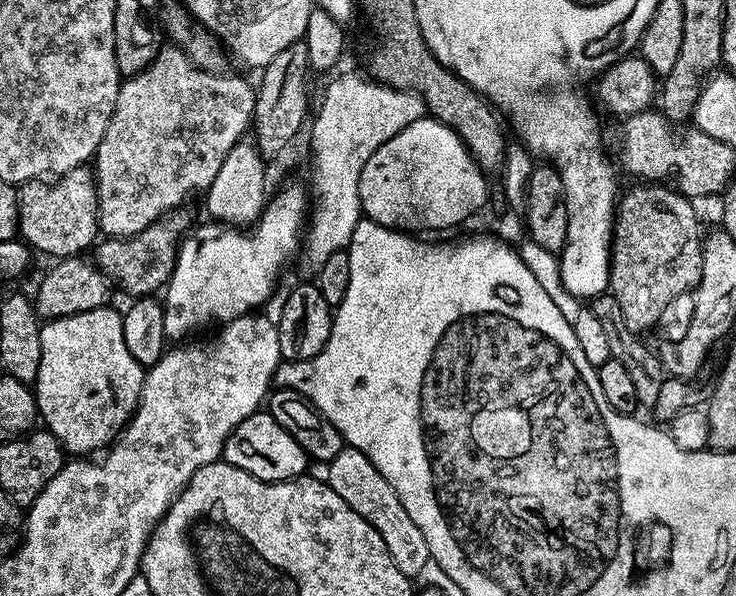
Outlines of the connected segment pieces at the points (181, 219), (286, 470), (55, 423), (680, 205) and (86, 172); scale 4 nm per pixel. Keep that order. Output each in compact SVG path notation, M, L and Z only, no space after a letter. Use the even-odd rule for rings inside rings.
M180 210L173 211L134 236L101 239L94 248L96 267L115 287L117 284L122 291L129 292L129 297L139 298L159 293L159 288L161 291L167 285L168 279L172 277L176 256L180 252L181 239L189 227L184 214Z
M257 410L242 418L238 426L234 426L224 443L222 460L223 463L238 466L238 470L246 470L246 474L268 484L279 480L295 480L296 477L305 475L309 471L308 464L310 465L306 450L302 450L302 446L298 446L298 442L294 442L294 438L290 438L290 434L286 434L286 430L282 430L282 426L278 426L278 422L274 422L266 410Z
M105 306L50 320L41 327L42 362L34 385L36 410L43 427L55 434L65 453L96 454L107 449L124 431L124 425L131 420L140 402L146 368L139 364L134 354L130 354L130 350L126 350L126 342L122 338L123 321L119 311Z
M644 182L639 186L640 188L632 188L628 193L619 197L616 214L614 217L614 223L612 225L612 258L610 261L610 267L608 269L608 287L610 289L611 296L618 302L618 310L622 310L622 318L624 319L624 325L637 334L644 334L647 328L652 328L660 320L660 315L668 308L668 303L671 300L679 298L683 292L691 293L698 285L700 285L700 279L702 278L702 262L704 261L704 240L702 239L702 232L700 236L700 220L696 217L696 208L691 199L685 196L683 192L677 190L675 187L664 188L663 183L660 182Z
M91 167L76 168L73 172L67 172L66 175L53 179L51 183L47 179L28 180L26 183L19 185L18 195L20 197L18 236L37 253L45 252L46 255L52 256L51 258L79 256L87 253L87 248L89 247L89 251L97 243L100 215L98 214L96 178Z

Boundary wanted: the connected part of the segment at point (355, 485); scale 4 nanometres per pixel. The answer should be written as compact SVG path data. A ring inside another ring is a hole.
M346 446L333 460L327 461L326 468L326 482L334 490L334 494L338 494L338 498L342 498L342 502L346 502L350 510L362 514L362 518L366 518L366 522L370 522L370 526L374 526L374 530L382 534L382 542L386 542L386 550L390 550L394 566L398 566L398 570L402 570L402 574L410 578L419 577L422 566L426 566L430 558L426 538L422 538L422 530L418 530L414 518L406 514L406 506L402 506L394 486L390 486L390 482L386 482L382 474L378 474L370 458L366 458L366 454L356 448Z

